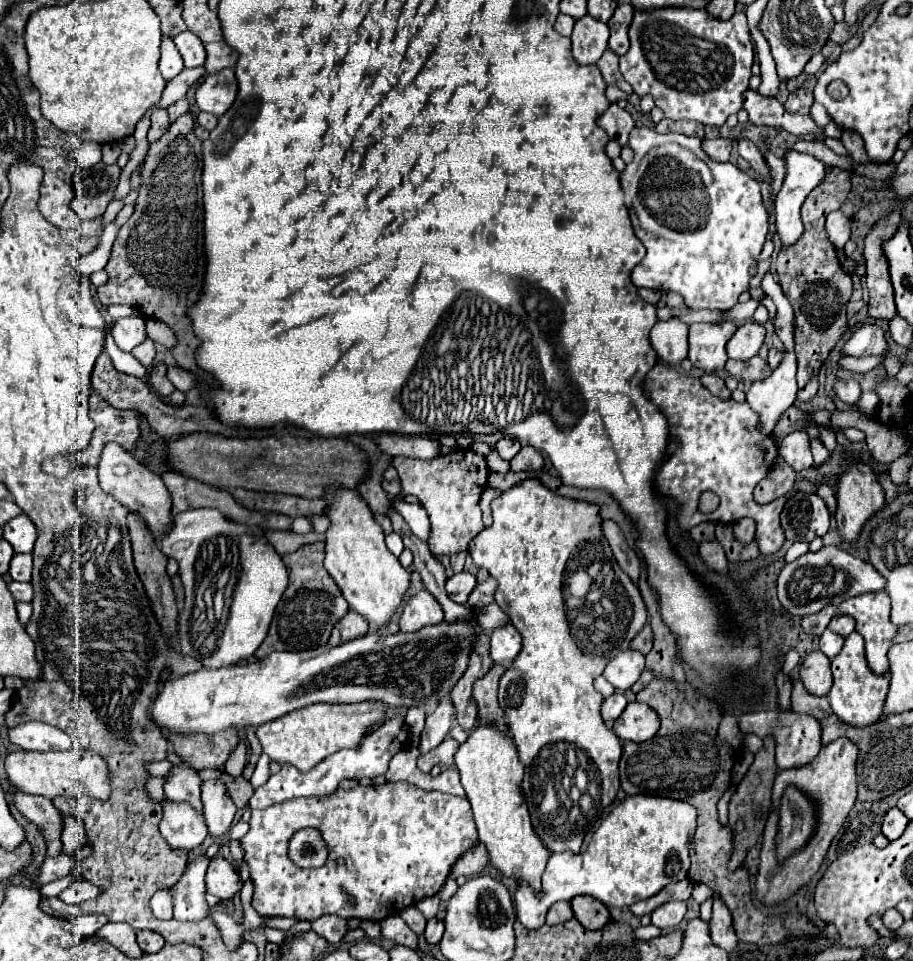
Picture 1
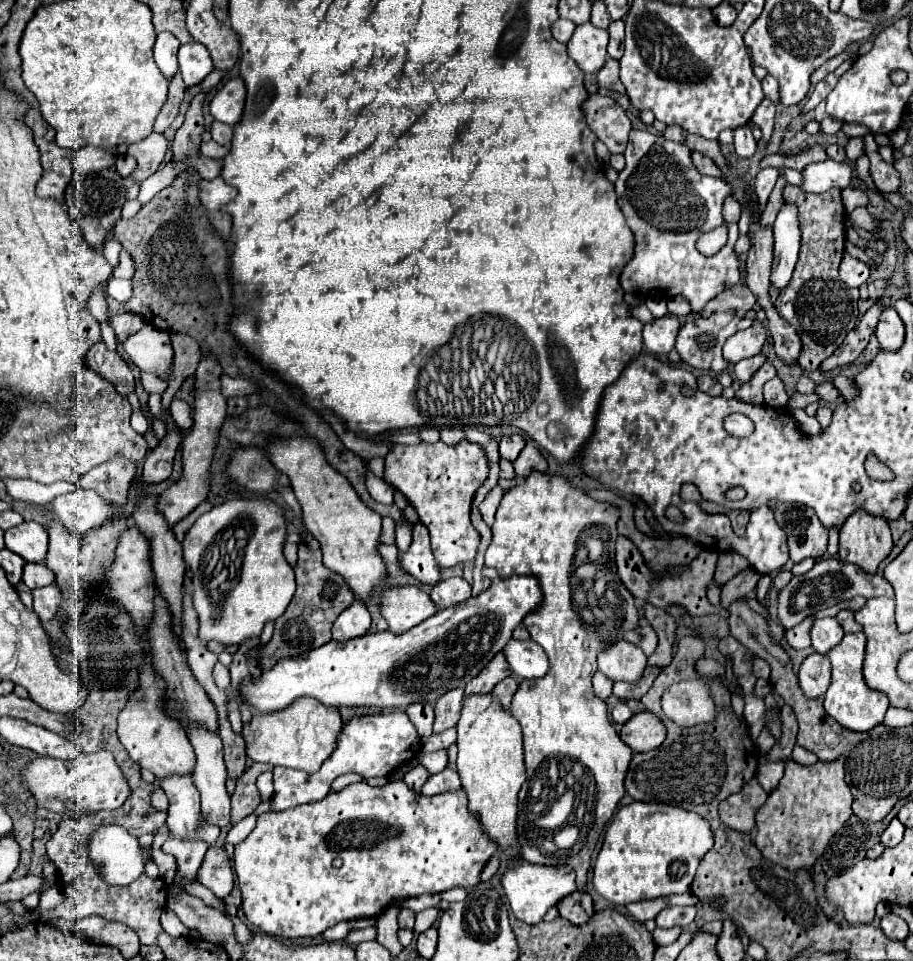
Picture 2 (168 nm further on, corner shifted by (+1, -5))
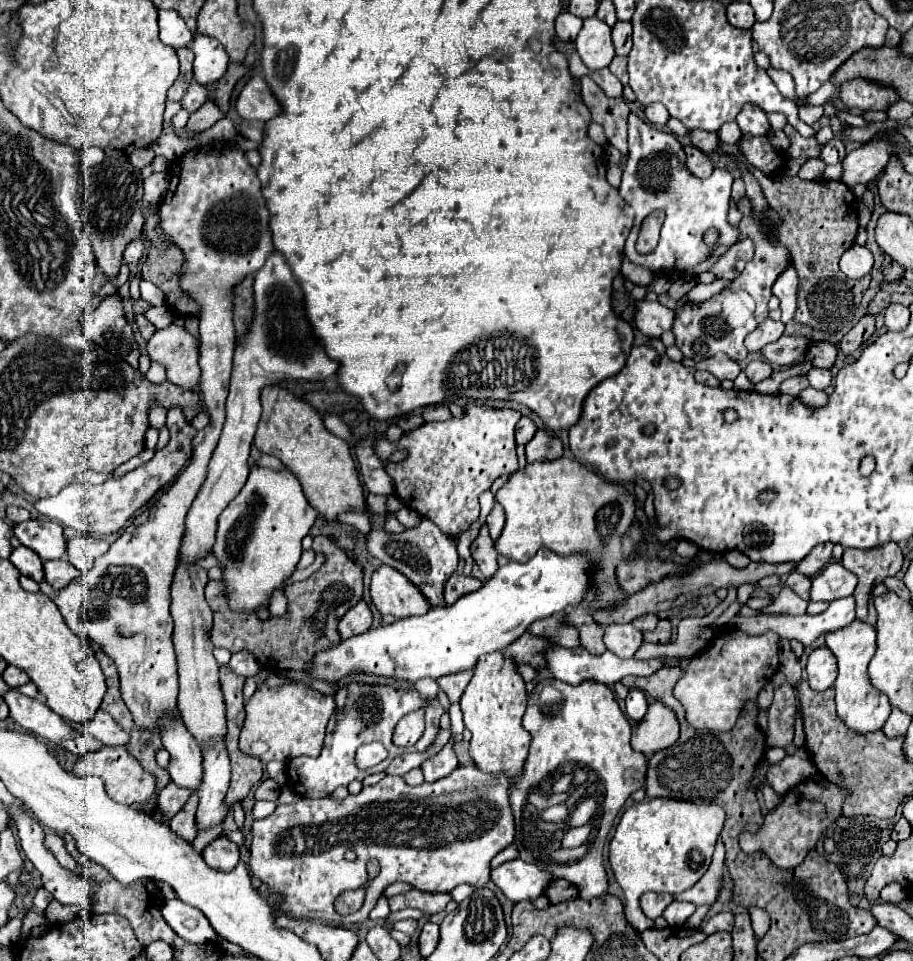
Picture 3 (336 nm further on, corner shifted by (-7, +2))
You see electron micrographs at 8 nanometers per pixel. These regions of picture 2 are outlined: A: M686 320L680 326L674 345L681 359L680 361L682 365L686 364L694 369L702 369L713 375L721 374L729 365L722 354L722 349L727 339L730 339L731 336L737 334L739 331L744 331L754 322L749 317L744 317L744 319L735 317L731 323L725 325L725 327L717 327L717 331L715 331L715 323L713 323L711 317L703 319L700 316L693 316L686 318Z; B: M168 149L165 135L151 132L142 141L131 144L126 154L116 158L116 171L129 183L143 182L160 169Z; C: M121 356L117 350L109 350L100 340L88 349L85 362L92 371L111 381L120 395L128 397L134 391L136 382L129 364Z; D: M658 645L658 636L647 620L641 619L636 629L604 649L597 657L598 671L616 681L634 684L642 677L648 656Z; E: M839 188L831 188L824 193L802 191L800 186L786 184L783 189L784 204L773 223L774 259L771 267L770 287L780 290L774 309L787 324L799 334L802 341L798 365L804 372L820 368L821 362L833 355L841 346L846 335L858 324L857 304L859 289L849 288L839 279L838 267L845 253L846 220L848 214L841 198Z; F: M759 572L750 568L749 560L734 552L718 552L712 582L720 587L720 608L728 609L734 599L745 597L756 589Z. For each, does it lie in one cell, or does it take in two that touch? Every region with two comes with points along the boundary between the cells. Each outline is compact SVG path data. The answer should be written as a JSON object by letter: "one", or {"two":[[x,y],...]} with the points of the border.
{"A":"one","B":{"two":[[126,154],[128,153],[136,160],[136,166],[127,179]]},"C":"one","D":{"two":[[624,637],[635,643],[647,656]]},"E":{"two":[[785,203],[790,202],[796,210],[800,242],[792,275],[780,290]]},"F":{"two":[[749,568],[741,570],[720,588]]}}

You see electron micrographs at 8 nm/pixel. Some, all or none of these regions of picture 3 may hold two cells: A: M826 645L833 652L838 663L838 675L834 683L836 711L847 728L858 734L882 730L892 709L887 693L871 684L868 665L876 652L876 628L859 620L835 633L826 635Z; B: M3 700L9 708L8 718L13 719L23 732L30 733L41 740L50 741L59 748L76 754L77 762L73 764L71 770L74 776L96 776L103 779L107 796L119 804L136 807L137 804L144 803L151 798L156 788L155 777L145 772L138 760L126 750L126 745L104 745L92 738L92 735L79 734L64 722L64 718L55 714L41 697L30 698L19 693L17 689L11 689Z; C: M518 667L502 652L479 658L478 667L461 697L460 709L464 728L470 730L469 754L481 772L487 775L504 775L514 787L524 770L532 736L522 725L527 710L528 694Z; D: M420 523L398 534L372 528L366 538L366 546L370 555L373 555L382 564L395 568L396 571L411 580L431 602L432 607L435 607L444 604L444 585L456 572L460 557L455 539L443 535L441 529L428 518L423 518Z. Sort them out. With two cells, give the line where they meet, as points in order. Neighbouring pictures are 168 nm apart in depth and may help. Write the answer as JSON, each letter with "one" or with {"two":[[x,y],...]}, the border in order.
{"A":"one","B":{"two":[[103,744],[95,751],[89,751],[77,756]]},"C":"one","D":"one"}

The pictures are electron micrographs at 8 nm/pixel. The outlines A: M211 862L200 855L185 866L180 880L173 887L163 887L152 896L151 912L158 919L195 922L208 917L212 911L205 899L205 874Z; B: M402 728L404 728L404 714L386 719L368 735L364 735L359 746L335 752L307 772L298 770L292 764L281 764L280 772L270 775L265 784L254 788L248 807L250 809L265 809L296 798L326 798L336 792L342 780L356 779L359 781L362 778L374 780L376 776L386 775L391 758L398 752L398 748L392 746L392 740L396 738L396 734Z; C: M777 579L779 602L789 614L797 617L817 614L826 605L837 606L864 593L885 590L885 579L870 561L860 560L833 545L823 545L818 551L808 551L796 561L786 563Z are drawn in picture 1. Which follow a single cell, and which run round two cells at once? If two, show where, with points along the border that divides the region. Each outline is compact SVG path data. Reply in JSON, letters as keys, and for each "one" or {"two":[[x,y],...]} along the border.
{"A":{"two":[[172,888],[172,903],[173,917]]},"B":"one","C":"one"}

